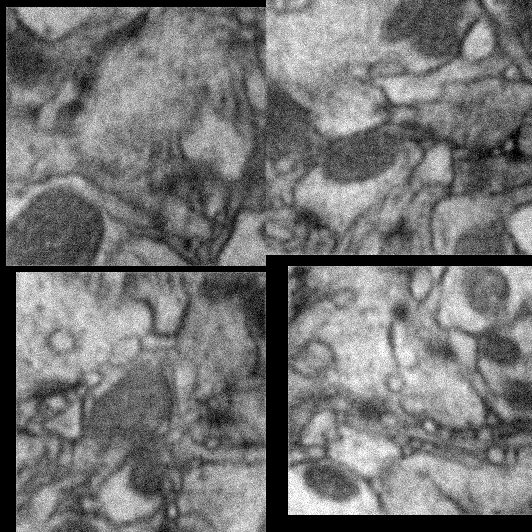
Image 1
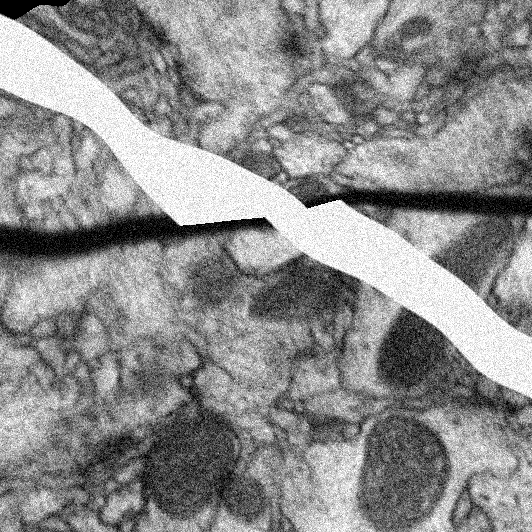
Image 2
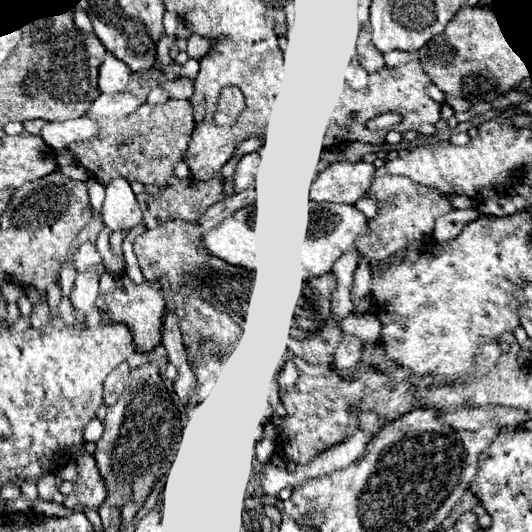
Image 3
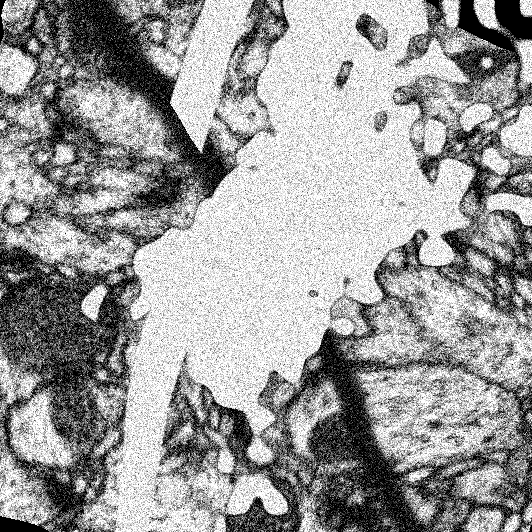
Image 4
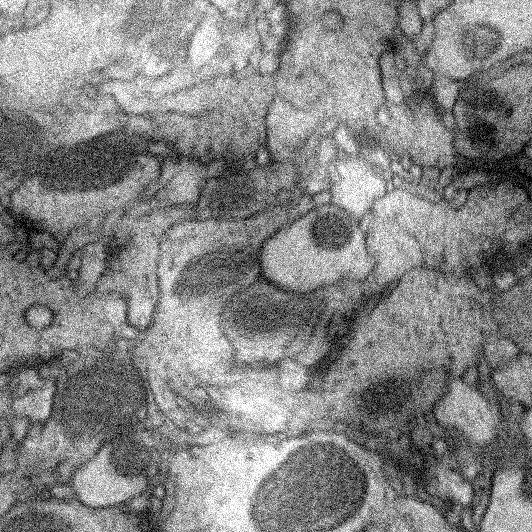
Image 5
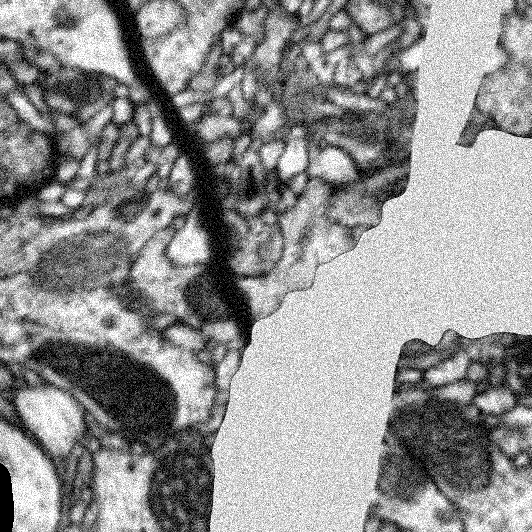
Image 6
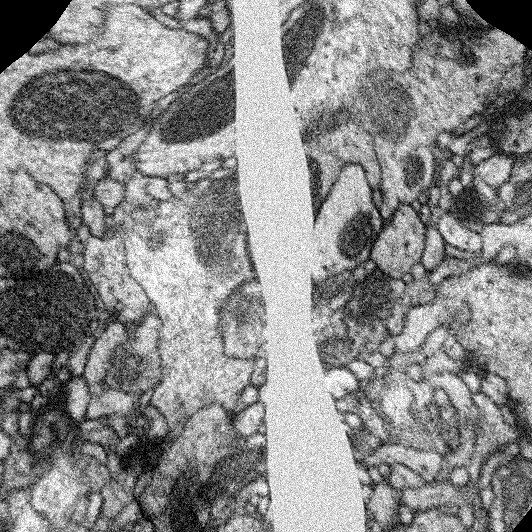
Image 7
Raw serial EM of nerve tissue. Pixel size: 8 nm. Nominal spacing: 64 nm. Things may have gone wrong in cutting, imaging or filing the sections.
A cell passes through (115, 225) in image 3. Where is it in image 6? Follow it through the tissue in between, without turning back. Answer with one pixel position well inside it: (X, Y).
(292, 161)

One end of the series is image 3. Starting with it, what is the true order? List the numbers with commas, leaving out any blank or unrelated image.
3, 1, 5, 4, 2, 7, 6

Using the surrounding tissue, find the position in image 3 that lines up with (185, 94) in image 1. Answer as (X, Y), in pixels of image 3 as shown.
(515, 291)

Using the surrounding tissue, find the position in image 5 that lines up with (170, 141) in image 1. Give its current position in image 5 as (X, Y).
(425, 405)

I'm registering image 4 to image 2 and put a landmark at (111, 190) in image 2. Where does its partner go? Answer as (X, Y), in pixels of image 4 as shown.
(248, 117)

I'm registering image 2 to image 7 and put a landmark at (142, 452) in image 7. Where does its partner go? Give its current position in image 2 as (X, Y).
(64, 341)

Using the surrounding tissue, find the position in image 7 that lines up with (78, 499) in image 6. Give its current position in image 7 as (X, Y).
(202, 1)

